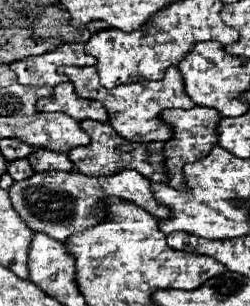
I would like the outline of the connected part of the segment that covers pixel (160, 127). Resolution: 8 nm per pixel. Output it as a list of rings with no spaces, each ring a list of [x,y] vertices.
[[[61,66],[61,74],[65,74],[73,82],[77,96],[101,102],[109,114],[109,124],[115,128],[115,132],[119,136],[123,136],[125,140],[131,140],[131,142],[151,142],[151,140],[165,142],[171,136],[171,128],[159,120],[161,110],[193,106],[193,102],[189,100],[189,96],[183,90],[181,74],[175,66],[169,66],[161,80],[143,80],[143,82],[135,82],[135,84],[121,84],[111,90],[107,90],[99,84],[95,66],[83,66],[83,68]]]

